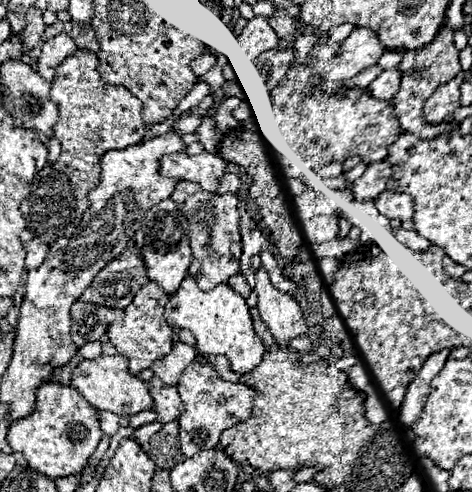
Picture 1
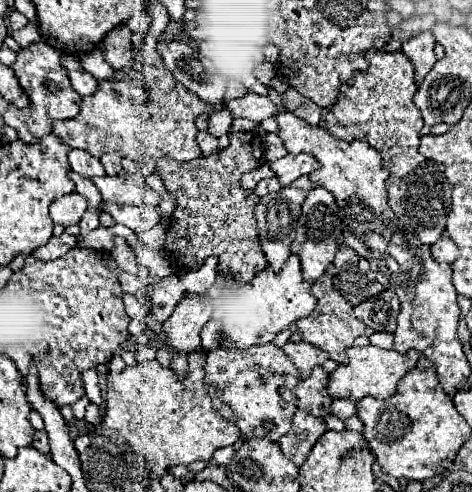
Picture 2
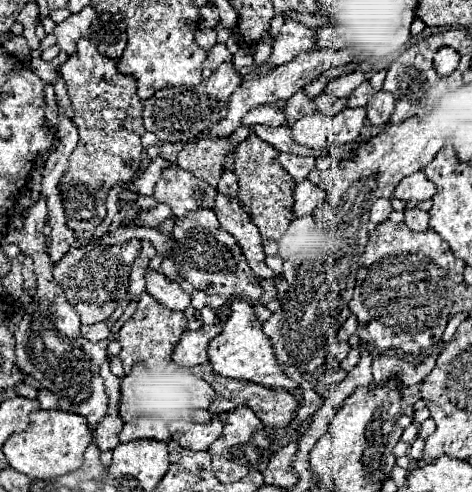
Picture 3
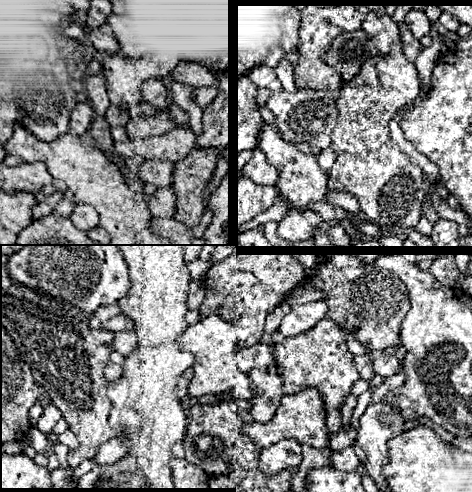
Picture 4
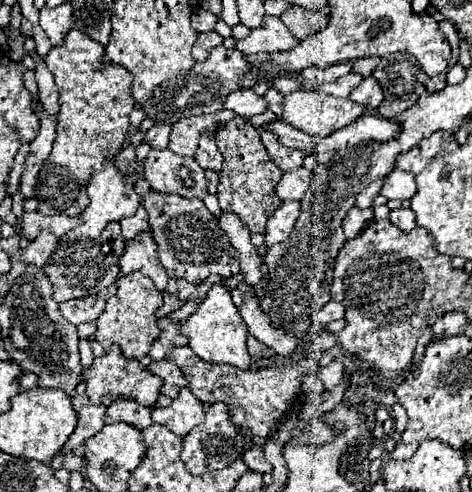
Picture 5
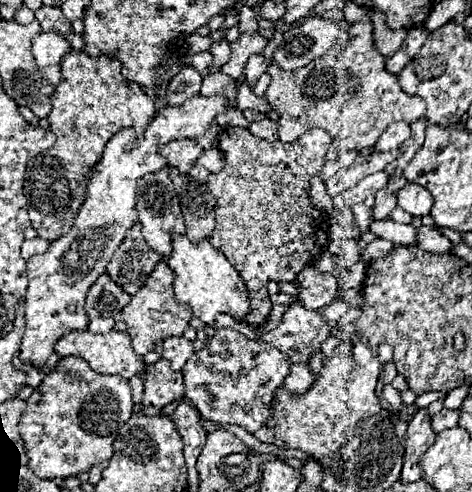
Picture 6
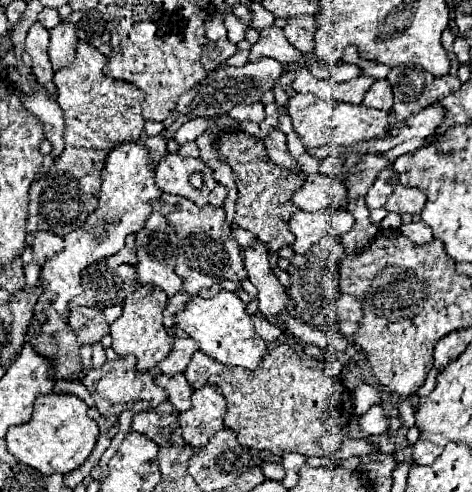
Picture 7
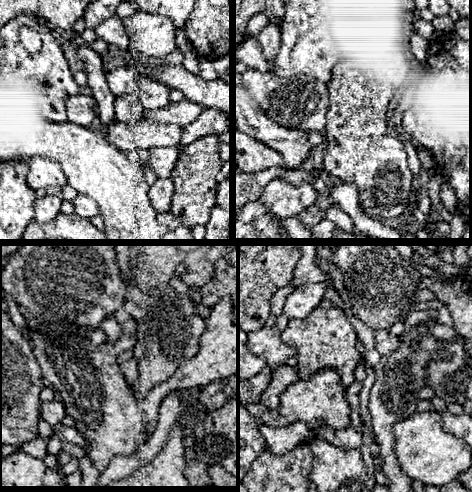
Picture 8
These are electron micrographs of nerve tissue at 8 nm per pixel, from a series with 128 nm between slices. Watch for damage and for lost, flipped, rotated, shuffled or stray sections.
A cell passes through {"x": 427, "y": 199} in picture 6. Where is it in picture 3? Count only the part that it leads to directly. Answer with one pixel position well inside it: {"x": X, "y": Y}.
{"x": 416, "y": 188}

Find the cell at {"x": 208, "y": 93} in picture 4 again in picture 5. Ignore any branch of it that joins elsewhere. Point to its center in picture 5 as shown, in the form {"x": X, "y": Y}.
{"x": 251, "y": 9}

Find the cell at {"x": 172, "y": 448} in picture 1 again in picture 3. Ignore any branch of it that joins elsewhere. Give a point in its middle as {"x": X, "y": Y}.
{"x": 145, "y": 428}

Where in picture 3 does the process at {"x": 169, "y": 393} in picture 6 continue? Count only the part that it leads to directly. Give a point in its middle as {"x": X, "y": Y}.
{"x": 202, "y": 394}

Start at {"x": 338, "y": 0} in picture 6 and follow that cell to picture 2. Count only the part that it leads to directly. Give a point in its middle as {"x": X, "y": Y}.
{"x": 139, "y": 25}

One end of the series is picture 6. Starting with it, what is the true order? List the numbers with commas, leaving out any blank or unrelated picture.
6, 2, 1, 7, 5, 3, 8, 4

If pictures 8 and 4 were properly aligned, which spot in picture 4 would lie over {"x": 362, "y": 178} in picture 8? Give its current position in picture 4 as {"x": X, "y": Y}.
{"x": 370, "y": 197}

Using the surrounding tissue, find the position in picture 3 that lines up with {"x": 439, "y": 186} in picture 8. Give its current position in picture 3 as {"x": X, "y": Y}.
{"x": 28, "y": 194}

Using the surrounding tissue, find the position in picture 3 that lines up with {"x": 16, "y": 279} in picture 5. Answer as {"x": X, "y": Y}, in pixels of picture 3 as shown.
{"x": 31, "y": 295}

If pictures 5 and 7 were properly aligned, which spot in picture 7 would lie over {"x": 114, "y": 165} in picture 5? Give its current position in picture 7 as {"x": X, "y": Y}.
{"x": 127, "y": 178}

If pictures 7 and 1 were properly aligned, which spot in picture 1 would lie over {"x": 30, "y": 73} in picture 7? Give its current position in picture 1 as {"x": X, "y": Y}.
{"x": 29, "y": 78}

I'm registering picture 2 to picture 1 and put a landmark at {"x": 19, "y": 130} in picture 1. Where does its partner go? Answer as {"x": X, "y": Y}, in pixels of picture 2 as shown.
{"x": 451, "y": 124}

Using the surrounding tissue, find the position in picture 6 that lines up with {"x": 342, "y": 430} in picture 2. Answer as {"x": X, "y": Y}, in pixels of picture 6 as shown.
{"x": 147, "y": 422}

